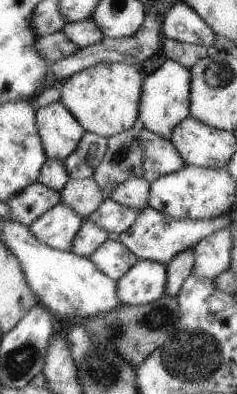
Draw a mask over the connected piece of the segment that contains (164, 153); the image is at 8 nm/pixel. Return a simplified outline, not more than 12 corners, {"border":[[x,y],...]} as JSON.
{"border":[[143,129],[142,178],[186,167],[169,138]]}

